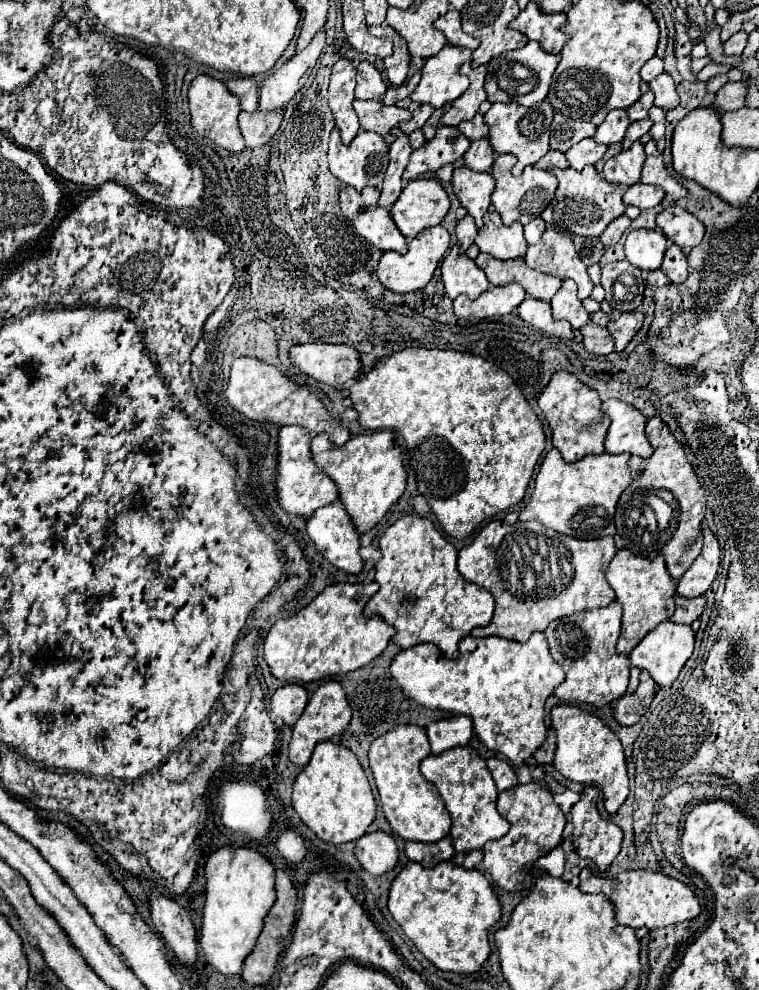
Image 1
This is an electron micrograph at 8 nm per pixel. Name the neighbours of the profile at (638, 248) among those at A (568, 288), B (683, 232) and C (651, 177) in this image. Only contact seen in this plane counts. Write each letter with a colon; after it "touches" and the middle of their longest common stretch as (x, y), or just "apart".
A: apart
B: touches (661, 232)
C: apart

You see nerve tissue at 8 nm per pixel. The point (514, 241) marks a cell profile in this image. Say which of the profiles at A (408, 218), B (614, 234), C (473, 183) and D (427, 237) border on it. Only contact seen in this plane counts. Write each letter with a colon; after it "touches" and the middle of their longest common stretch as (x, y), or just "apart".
A: apart
B: apart
C: touches (483, 217)
D: apart

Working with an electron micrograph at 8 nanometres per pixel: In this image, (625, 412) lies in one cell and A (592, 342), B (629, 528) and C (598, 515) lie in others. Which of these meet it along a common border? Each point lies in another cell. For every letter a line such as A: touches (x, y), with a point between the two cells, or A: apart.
A: apart
B: touches (648, 441)
C: touches (618, 453)

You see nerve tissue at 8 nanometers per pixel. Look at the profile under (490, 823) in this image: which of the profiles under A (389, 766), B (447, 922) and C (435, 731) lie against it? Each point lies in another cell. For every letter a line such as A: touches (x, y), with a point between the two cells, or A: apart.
A: touches (437, 791)
B: touches (451, 843)
C: touches (449, 749)

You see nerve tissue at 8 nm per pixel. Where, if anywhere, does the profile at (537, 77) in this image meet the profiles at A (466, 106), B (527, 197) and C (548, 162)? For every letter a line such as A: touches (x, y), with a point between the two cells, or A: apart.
A: touches (484, 82)
B: apart
C: apart

